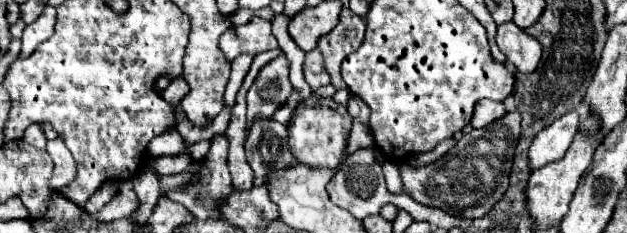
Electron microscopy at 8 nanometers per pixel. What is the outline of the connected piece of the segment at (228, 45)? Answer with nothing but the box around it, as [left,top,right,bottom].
[221,16,277,62]

